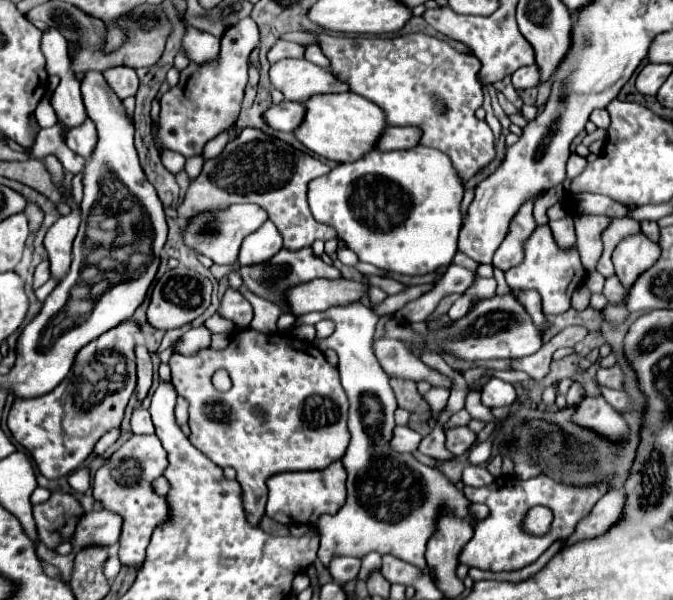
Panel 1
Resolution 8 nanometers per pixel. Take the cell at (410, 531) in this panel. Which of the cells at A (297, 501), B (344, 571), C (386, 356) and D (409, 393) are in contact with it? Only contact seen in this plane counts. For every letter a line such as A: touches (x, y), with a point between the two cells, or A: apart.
A: touches (345, 495)
B: touches (342, 556)
C: touches (378, 360)
D: touches (393, 392)

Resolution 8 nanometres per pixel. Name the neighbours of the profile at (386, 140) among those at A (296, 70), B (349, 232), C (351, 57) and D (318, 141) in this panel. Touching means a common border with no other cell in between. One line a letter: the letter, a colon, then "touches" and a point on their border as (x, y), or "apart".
A: apart
B: touches (398, 149)
C: touches (410, 125)
D: touches (381, 136)

